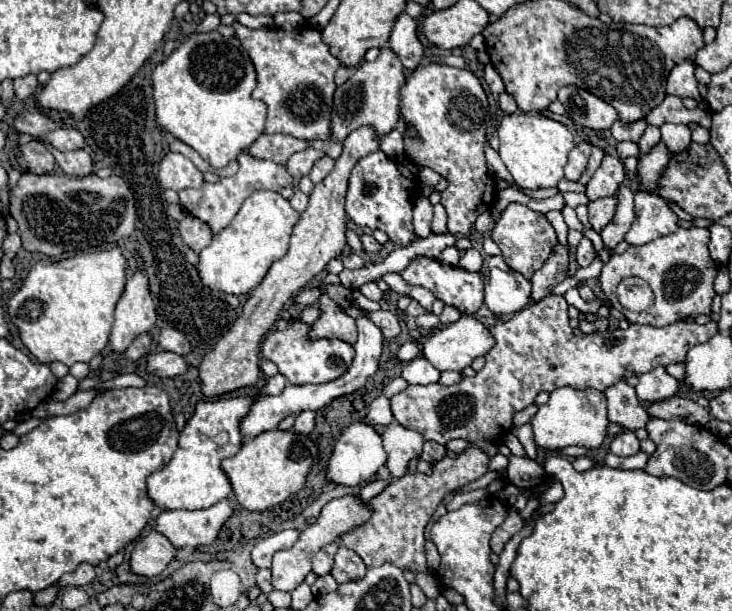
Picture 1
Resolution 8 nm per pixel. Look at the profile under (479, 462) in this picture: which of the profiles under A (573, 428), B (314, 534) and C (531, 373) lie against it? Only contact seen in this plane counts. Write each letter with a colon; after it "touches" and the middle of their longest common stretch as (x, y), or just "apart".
A: apart
B: touches (362, 524)
C: touches (481, 450)

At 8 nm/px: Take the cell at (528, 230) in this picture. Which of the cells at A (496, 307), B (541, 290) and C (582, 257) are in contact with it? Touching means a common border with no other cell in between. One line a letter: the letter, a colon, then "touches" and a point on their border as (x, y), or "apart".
A: touches (513, 269)
B: touches (545, 261)
C: apart

